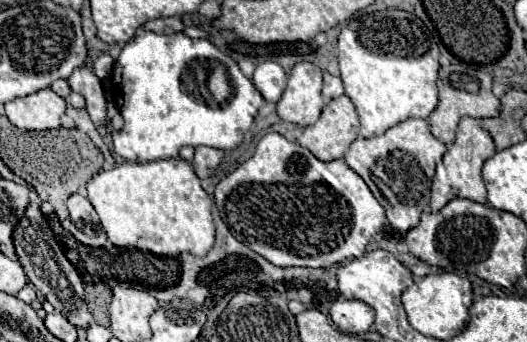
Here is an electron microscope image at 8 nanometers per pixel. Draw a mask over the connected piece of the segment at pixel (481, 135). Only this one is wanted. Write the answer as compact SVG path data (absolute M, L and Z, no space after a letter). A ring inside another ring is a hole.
M463 117L459 121L457 139L447 149L447 153L443 155L443 161L437 167L437 173L433 177L431 211L437 213L443 205L447 205L455 197L465 197L465 199L471 199L471 201L485 205L487 203L487 191L485 191L485 183L483 183L483 177L481 177L481 167L491 155L495 155L495 143L493 143L491 135L485 129L481 129L477 119Z

